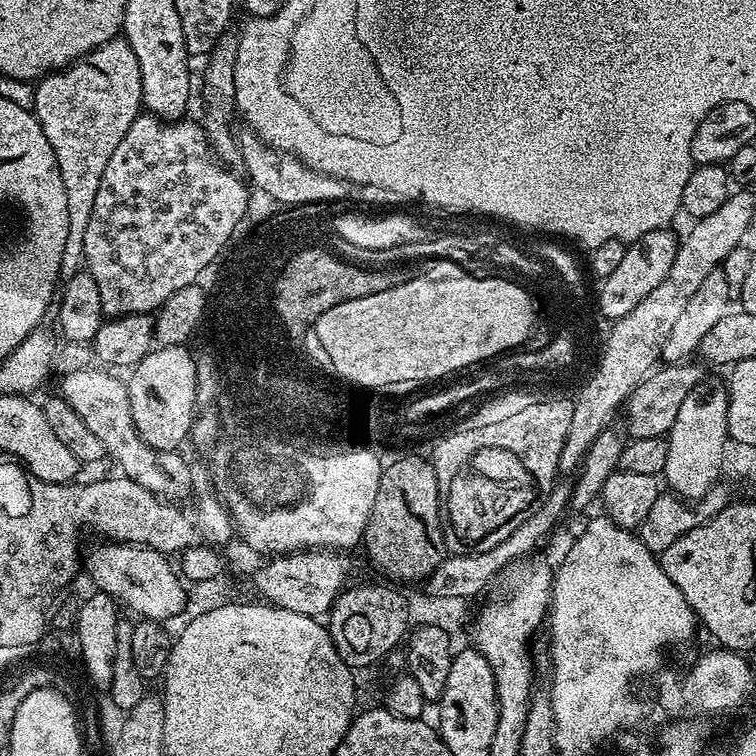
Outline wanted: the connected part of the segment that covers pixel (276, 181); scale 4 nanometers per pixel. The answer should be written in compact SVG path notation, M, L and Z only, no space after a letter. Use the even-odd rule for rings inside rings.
M251 130L239 133L238 143L242 168L248 171L247 179L250 181L251 187L255 191L257 188L258 191L265 192L270 199L277 200L282 204L281 206L310 205L319 200L339 202L350 191L349 185L345 181L317 172L316 169L308 167L303 160L292 155L291 152L277 151L269 144L264 144Z

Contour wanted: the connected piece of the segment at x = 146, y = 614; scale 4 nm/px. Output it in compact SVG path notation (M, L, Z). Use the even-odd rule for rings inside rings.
M100 542L100 545L98 545L97 548L89 554L89 556L87 553L86 572L88 568L88 576L90 579L93 580L94 583L96 583L95 587L97 589L107 592L108 595L116 601L117 605L124 607L125 604L125 606L128 607L130 611L137 612L137 617L143 618L145 620L167 622L166 620L170 619L171 616L176 616L179 614L180 611L183 610L184 603L186 603L188 600L187 594L184 593L184 586L186 587L185 581L181 579L181 577L178 575L177 569L174 567L173 561L171 564L171 562L168 560L171 559L169 559L169 557L165 555L165 553L159 552L158 550L154 550L153 548L145 548L142 544L117 544L115 542Z

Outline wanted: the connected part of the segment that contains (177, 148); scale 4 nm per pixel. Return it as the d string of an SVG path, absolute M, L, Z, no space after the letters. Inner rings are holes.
M140 114L132 126L127 130L122 142L114 149L114 154L106 165L105 173L101 176L101 185L98 186L97 197L94 201L94 210L90 214L89 226L85 234L84 261L86 270L94 278L94 286L98 286L98 298L102 300L102 310L105 317L115 318L130 314L152 314L159 310L178 290L190 287L197 283L196 272L204 265L204 230L208 230L208 220L204 220L204 172L206 160L217 168L220 162L212 155L212 148L208 144L208 136L203 127L196 124L191 118L175 122L165 122L151 114Z

